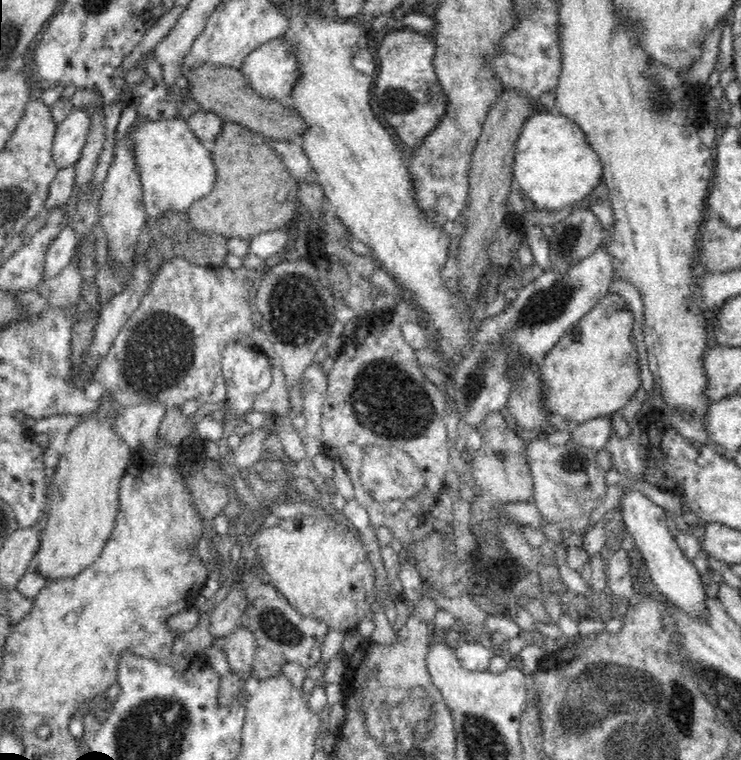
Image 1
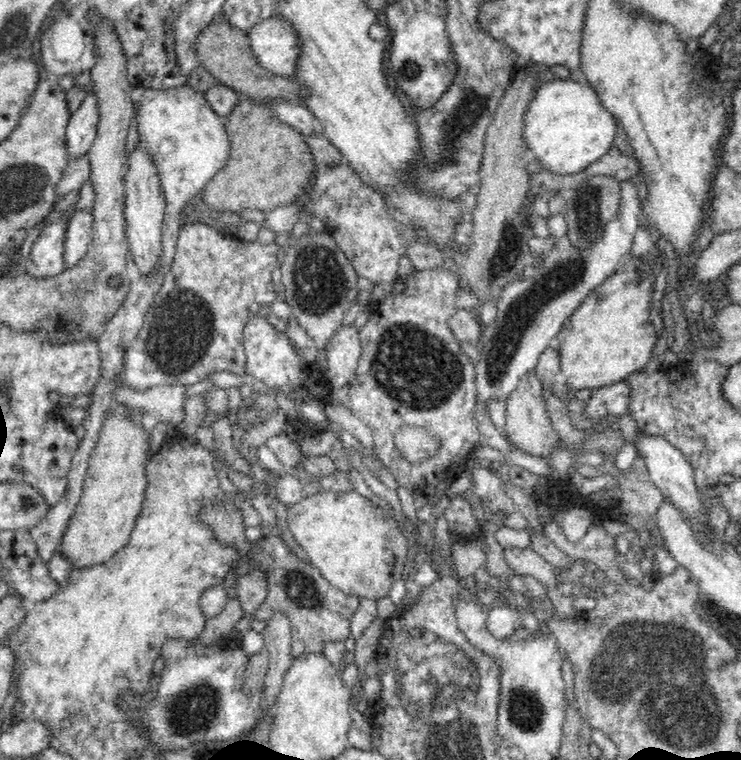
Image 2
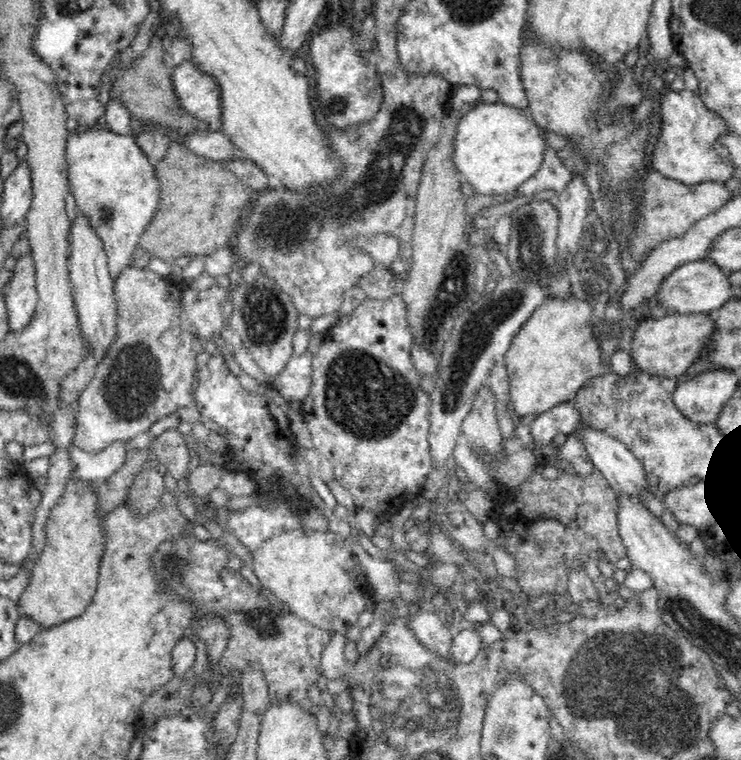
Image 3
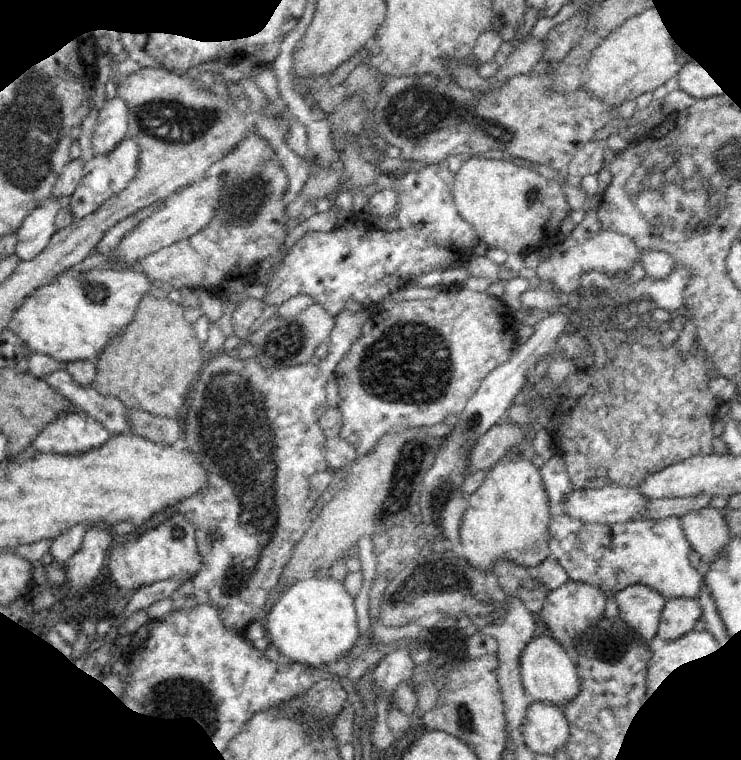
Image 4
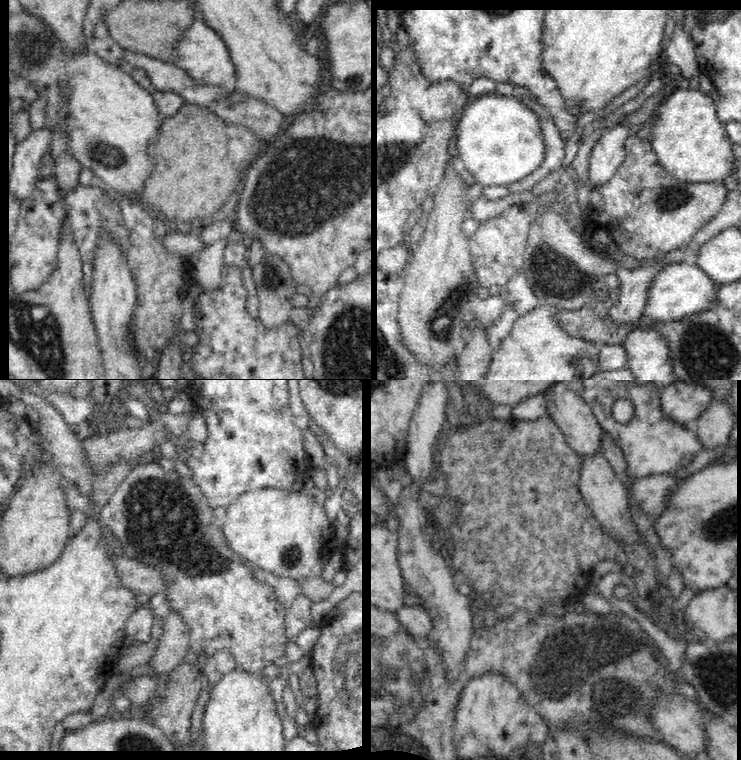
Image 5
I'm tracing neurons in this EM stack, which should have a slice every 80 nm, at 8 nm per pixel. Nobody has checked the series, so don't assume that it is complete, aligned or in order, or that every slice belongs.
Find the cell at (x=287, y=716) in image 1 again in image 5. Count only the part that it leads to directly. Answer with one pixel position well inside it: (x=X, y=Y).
(x=242, y=728)

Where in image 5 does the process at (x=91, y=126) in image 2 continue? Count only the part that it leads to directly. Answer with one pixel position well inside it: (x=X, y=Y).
(x=26, y=168)

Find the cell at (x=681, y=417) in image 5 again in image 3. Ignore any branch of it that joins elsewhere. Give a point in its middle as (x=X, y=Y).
(x=701, y=400)

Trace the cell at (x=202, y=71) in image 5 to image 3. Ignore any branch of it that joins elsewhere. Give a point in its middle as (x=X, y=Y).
(x=197, y=92)

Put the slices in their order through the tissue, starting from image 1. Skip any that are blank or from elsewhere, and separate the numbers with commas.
1, 2, 3, 4, 5

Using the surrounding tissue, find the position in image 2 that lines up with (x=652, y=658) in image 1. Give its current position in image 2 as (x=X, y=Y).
(x=691, y=617)

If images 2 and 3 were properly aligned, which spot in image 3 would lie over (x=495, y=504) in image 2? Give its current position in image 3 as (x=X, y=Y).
(x=462, y=527)

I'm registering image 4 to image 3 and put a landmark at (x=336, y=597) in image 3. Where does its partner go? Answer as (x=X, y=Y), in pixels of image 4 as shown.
(x=543, y=211)

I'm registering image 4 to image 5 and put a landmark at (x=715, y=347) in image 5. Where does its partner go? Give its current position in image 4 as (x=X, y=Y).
(x=603, y=654)

